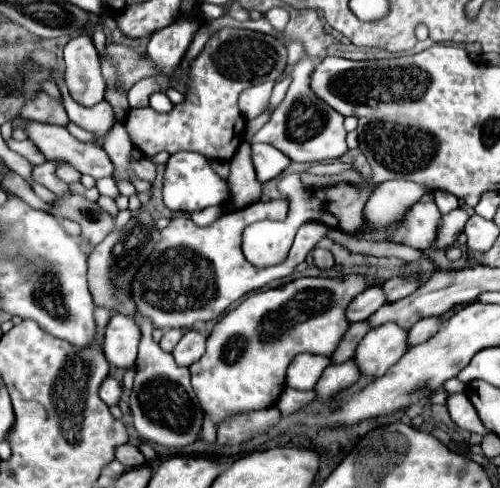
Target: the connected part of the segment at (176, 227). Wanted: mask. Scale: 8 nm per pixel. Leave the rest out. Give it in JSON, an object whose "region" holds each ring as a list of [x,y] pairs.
{"region":[[[268,200],[254,202],[242,210],[232,210],[224,214],[210,228],[196,226],[190,218],[174,216],[170,224],[160,232],[162,242],[154,246],[150,258],[138,268],[132,282],[132,300],[136,304],[136,314],[152,320],[154,328],[192,328],[194,322],[216,320],[232,302],[240,300],[244,294],[266,286],[272,280],[290,276],[294,268],[304,262],[310,248],[318,244],[320,238],[328,234],[328,228],[320,222],[306,222],[300,226],[290,256],[270,268],[252,266],[242,254],[242,232],[246,226],[260,220],[284,220],[288,214],[288,200]]]}

